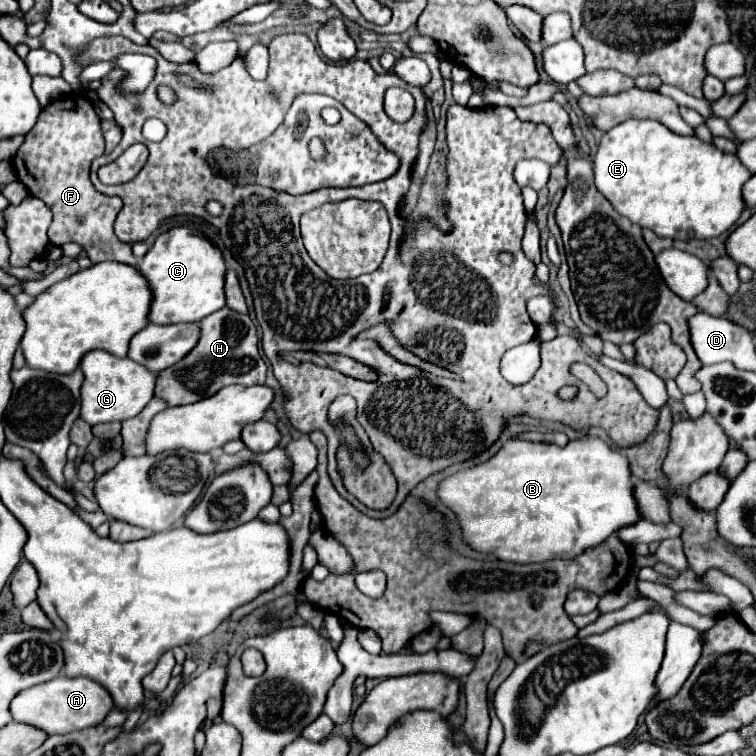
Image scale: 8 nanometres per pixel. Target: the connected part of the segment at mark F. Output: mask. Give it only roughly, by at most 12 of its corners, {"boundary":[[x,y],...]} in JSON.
{"boundary":[[71,91],[41,111],[13,167],[53,211],[53,245],[135,267],[113,230],[121,199],[95,191],[105,141]]}

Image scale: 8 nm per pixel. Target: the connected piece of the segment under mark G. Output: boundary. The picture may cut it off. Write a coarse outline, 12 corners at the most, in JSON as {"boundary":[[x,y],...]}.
{"boundary":[[89,351],[79,369],[81,419],[135,417],[155,375],[129,357]]}

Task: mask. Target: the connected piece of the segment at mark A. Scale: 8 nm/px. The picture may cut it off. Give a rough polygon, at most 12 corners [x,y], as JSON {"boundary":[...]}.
{"boundary":[[59,675],[11,701],[13,721],[63,735],[113,707],[99,683]]}

